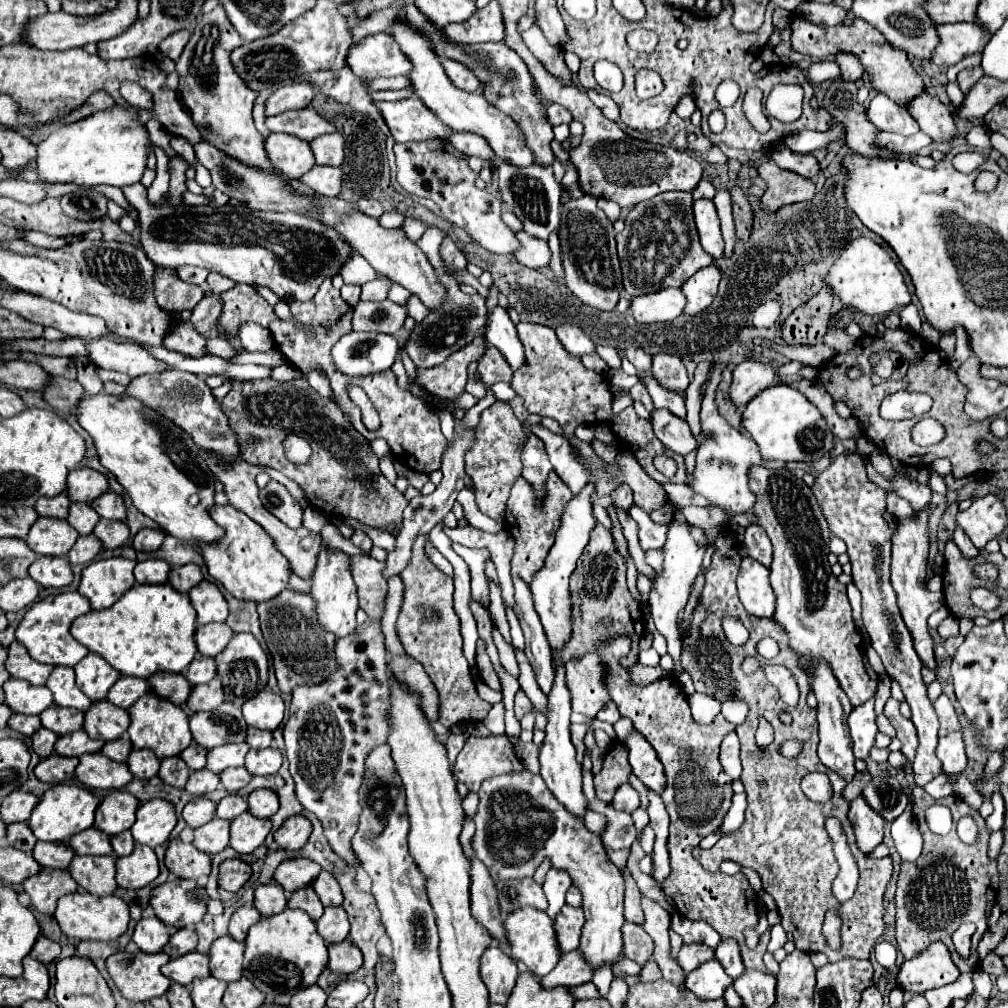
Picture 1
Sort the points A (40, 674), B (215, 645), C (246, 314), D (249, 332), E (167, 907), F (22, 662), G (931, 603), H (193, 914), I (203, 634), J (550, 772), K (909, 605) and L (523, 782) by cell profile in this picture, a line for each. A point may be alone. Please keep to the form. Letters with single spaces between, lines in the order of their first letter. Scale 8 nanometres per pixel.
A F
B I
C
D
E H
G K
J
L

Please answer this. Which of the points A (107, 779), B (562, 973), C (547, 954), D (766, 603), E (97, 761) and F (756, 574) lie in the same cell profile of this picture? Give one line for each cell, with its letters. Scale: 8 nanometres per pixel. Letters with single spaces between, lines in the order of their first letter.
A E
B
C
D F

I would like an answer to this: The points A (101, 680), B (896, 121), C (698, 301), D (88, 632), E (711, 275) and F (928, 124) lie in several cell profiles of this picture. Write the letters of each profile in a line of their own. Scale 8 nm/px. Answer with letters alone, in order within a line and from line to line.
A
B
C E
D
F

